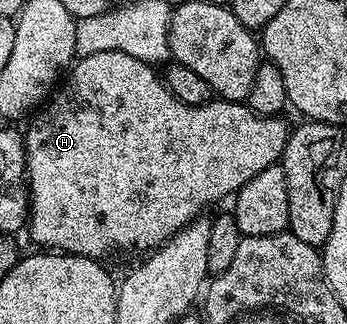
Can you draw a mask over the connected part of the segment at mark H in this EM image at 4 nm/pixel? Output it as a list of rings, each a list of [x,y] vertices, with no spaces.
[[[119,52],[93,53],[76,59],[62,81],[63,89],[59,88],[54,93],[55,101],[51,100],[42,109],[44,112],[25,128],[25,183],[29,193],[29,219],[25,228],[26,231],[31,231],[32,242],[43,247],[40,249],[54,250],[68,256],[87,256],[90,260],[98,261],[109,255],[111,248],[116,248],[119,252],[135,252],[140,248],[141,251],[150,253],[166,240],[170,240],[180,228],[186,228],[192,220],[200,219],[210,204],[215,204],[226,196],[234,197],[239,189],[244,188],[253,178],[257,178],[261,170],[282,161],[289,135],[289,127],[287,128],[283,118],[259,116],[252,108],[247,107],[246,103],[222,98],[212,99],[210,104],[186,104],[168,90],[164,77],[160,73],[158,76],[155,71],[156,69],[145,61]]]

